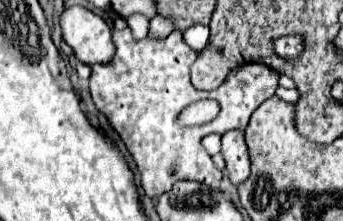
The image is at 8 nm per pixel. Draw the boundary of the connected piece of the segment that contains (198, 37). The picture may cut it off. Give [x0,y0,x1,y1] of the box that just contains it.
[183,24,209,52]

